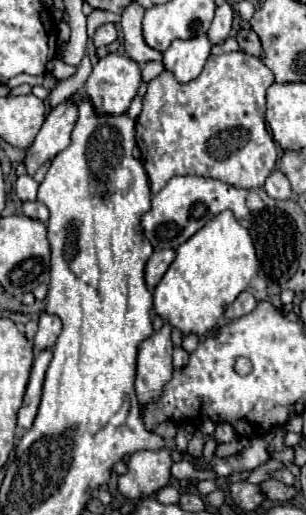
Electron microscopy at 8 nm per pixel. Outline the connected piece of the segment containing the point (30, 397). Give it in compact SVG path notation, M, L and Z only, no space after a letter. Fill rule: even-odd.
M46 348L46 352L38 352L32 364L32 372L30 372L30 382L26 386L26 394L24 394L24 402L22 408L18 412L18 426L28 430L36 418L38 412L38 404L40 404L40 396L42 396L42 384L44 384L44 374L46 368L52 360L52 348Z

